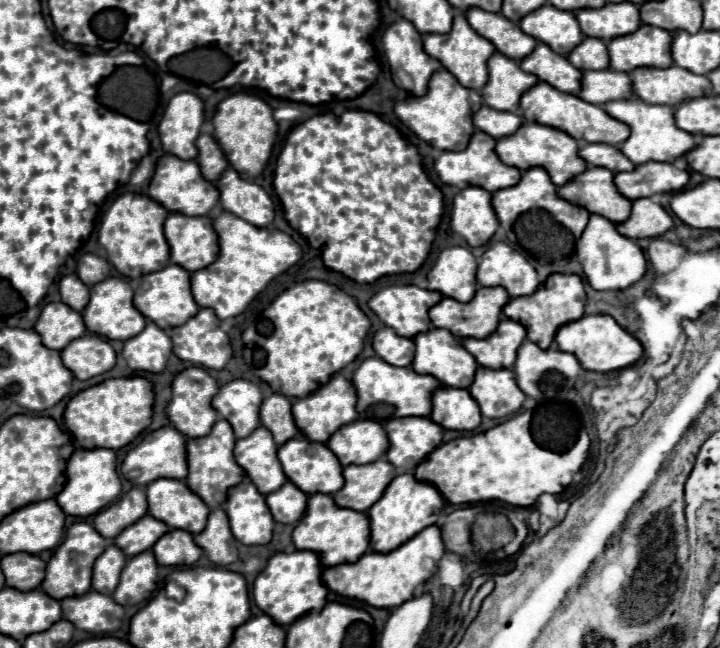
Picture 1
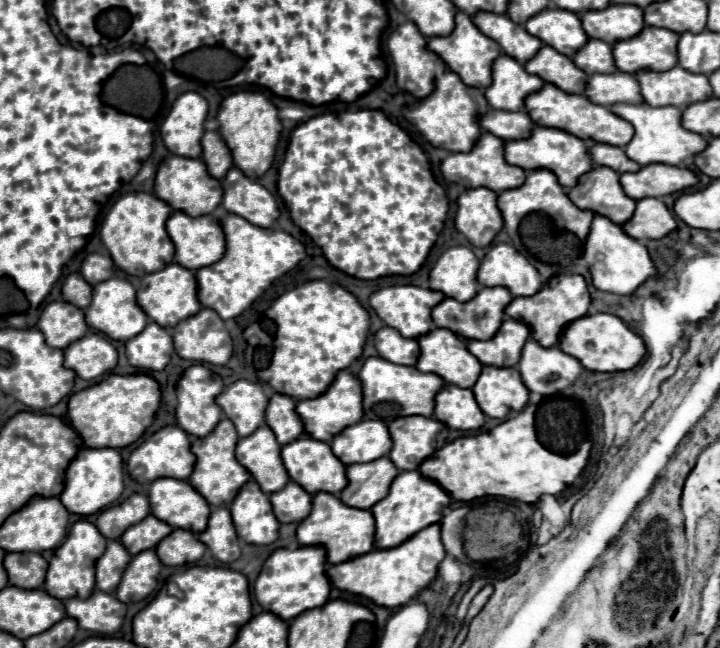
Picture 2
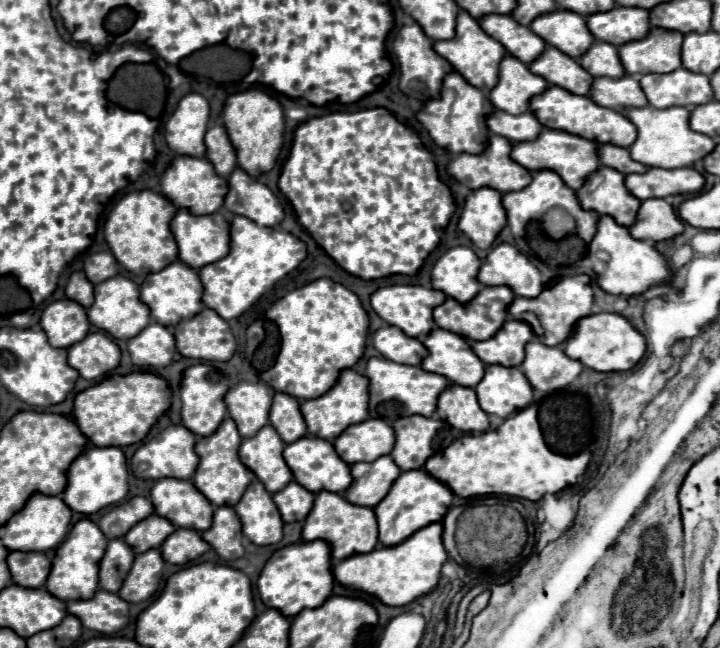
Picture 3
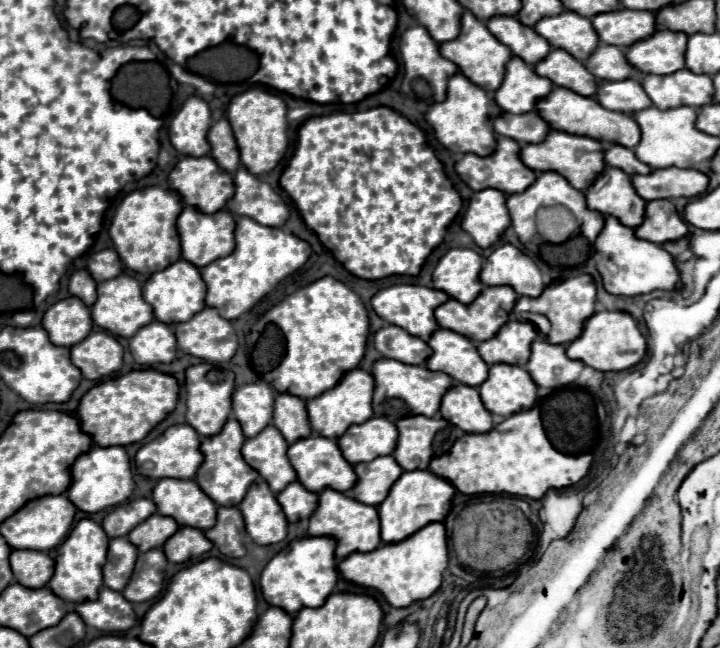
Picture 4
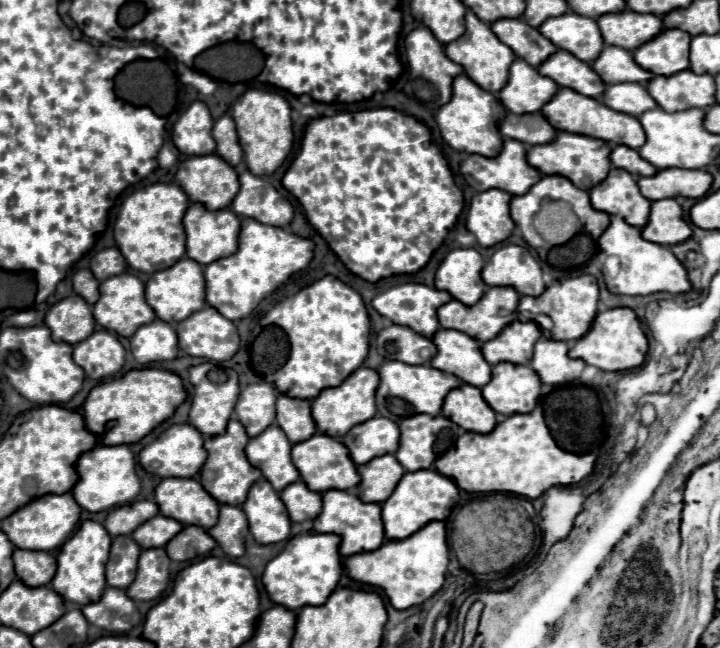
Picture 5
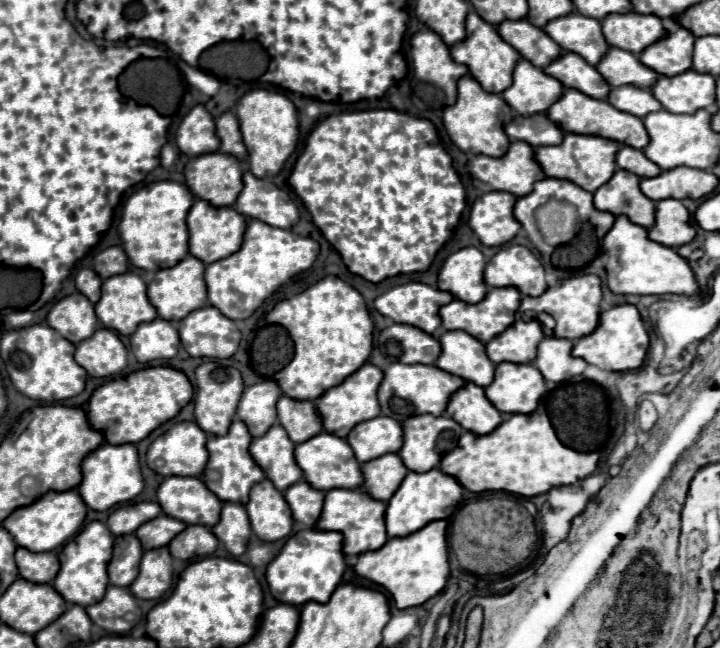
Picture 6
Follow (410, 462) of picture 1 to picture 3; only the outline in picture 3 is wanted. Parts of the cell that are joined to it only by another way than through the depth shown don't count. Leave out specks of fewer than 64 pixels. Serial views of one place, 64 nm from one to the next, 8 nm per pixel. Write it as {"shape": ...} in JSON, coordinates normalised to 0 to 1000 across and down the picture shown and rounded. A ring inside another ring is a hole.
{"shape":[[[564,642],[547,651],[550,685],[544,694],[544,710],[556,725],[589,722],[592,710],[603,701],[600,679],[619,657],[617,648],[592,642]]]}

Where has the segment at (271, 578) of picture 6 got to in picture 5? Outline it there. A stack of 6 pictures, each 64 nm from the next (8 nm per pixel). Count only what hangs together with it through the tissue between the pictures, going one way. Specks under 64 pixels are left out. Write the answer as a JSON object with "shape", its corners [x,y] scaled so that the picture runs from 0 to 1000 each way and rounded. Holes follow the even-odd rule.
{"shape":[[[425,821],[406,827],[397,846],[369,870],[364,898],[369,904],[372,920],[383,932],[392,932],[403,941],[450,932],[475,889],[475,861],[469,843],[472,843],[472,827],[467,824]]]}

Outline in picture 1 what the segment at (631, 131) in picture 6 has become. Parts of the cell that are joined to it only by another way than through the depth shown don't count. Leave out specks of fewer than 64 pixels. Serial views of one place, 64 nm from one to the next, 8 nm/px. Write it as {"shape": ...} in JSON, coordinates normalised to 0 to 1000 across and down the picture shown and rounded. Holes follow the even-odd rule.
{"shape":[[[756,127],[736,136],[725,148],[722,164],[725,164],[725,176],[733,188],[747,188],[756,194],[775,198],[775,201],[792,207],[794,213],[800,213],[806,219],[839,219],[839,222],[856,225],[856,222],[864,222],[875,210],[875,198],[867,188],[850,182],[836,164],[819,160],[819,157],[808,154],[806,148],[778,142],[778,139],[767,136],[764,130],[756,130]]]}

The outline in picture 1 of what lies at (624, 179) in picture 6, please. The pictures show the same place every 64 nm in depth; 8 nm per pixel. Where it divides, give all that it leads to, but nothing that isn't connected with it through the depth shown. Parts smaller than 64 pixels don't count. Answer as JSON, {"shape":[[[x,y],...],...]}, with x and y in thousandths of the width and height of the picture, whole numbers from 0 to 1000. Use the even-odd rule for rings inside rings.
{"shape":[[[814,259],[803,275],[781,287],[775,299],[853,346],[864,346],[878,327],[878,309],[861,302],[853,284],[853,265],[844,265],[844,259]]]}

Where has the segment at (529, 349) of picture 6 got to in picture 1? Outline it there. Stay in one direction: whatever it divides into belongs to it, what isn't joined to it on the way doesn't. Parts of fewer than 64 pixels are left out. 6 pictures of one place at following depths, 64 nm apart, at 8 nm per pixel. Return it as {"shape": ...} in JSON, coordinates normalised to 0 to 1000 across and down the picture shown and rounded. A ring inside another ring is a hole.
{"shape":[[[700,491],[689,512],[681,515],[678,522],[669,525],[647,522],[642,531],[667,565],[692,571],[711,568],[711,562],[717,559],[717,543],[728,525],[731,525],[728,503],[717,500],[717,494]]]}

